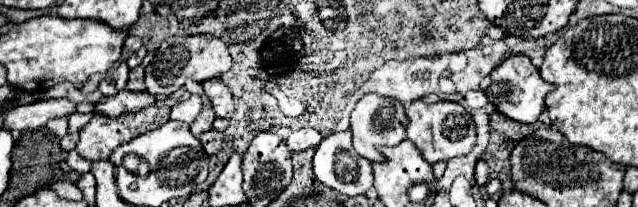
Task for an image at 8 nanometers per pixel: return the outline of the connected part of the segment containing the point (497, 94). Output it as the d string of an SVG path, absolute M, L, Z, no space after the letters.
M510 55L490 73L490 85L486 89L486 95L490 97L494 107L500 113L508 115L510 119L520 121L520 123L534 123L534 121L538 121L538 117L544 109L544 97L552 89L554 87L540 77L538 67L534 67L526 55Z

